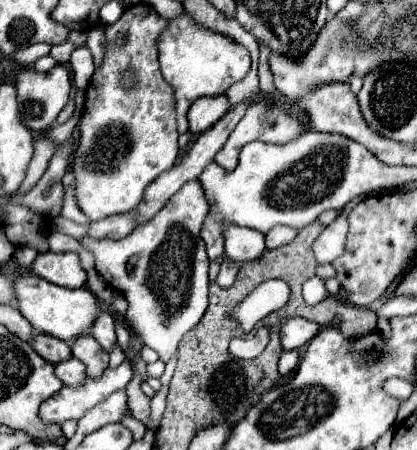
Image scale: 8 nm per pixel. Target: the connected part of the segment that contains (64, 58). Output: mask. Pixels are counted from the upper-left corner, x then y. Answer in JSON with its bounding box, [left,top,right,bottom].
[50,40,76,64]

